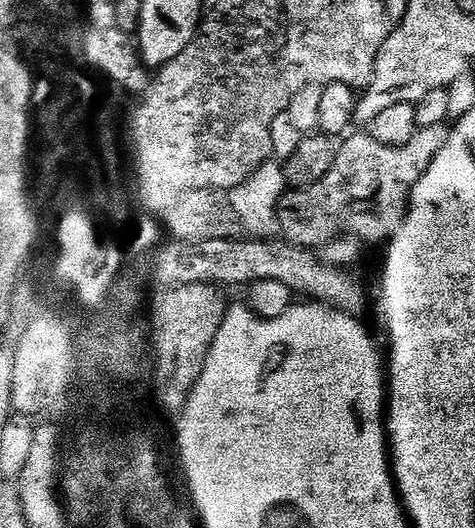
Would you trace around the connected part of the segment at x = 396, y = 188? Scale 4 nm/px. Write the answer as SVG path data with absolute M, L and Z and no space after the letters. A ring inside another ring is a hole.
M445 124L422 126L417 129L410 144L401 146L378 144L378 140L366 132L345 137L339 143L330 172L326 172L318 184L307 186L305 190L289 189L280 199L279 237L305 248L318 248L339 236L364 244L387 243L403 227L412 190L418 180L422 180L430 164L434 164L434 156L442 152L449 133Z

